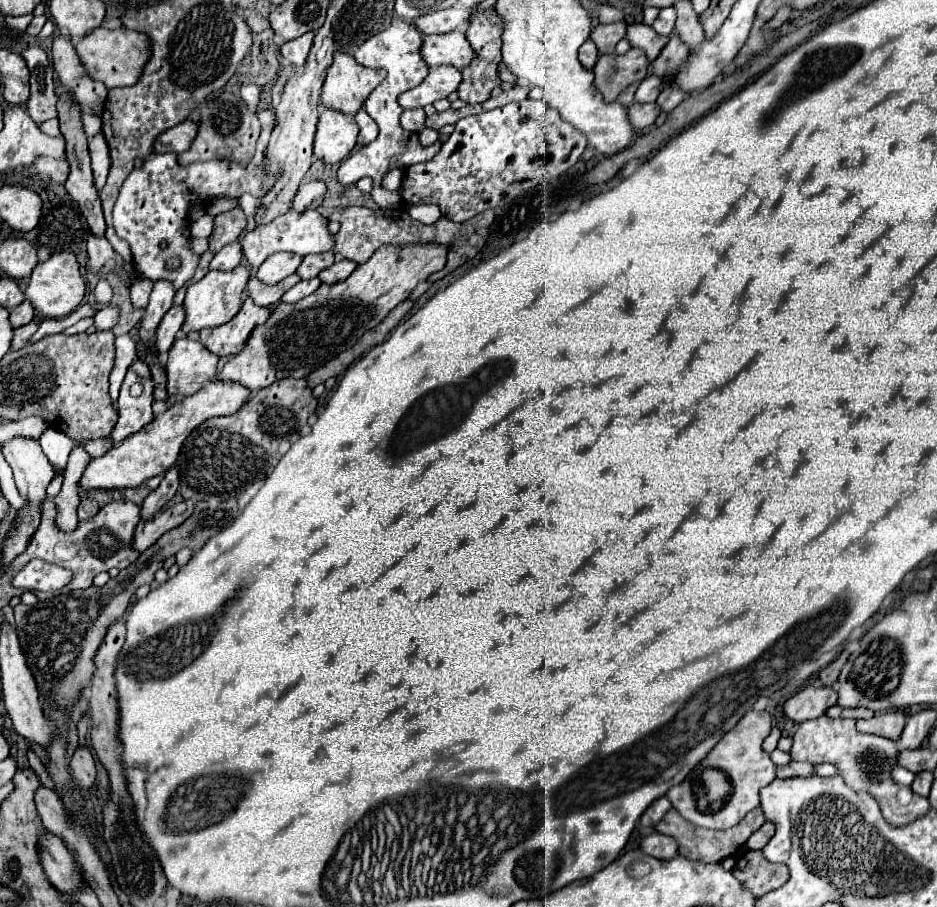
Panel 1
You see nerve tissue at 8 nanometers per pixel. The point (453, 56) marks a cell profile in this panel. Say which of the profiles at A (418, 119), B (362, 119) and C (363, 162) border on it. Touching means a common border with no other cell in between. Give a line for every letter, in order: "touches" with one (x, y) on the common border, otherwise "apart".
A: apart
B: apart
C: touches (422, 55)

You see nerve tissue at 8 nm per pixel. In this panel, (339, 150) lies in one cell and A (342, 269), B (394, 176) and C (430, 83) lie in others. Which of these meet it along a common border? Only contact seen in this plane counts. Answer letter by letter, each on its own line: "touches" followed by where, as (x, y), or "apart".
A: apart
B: apart
C: apart

